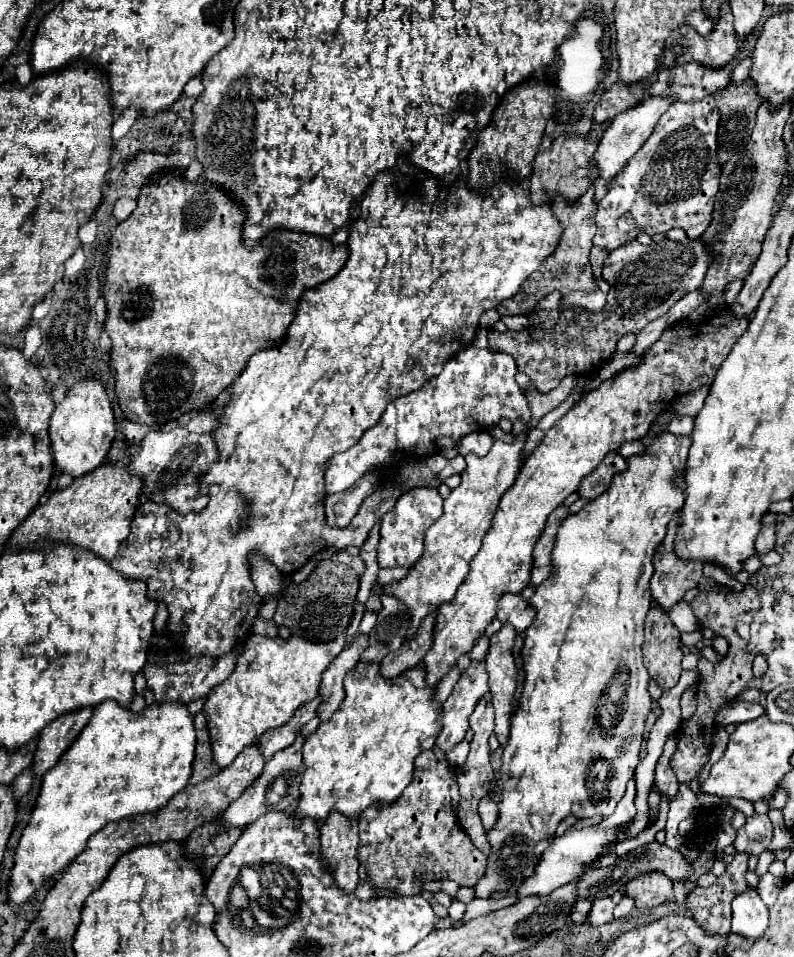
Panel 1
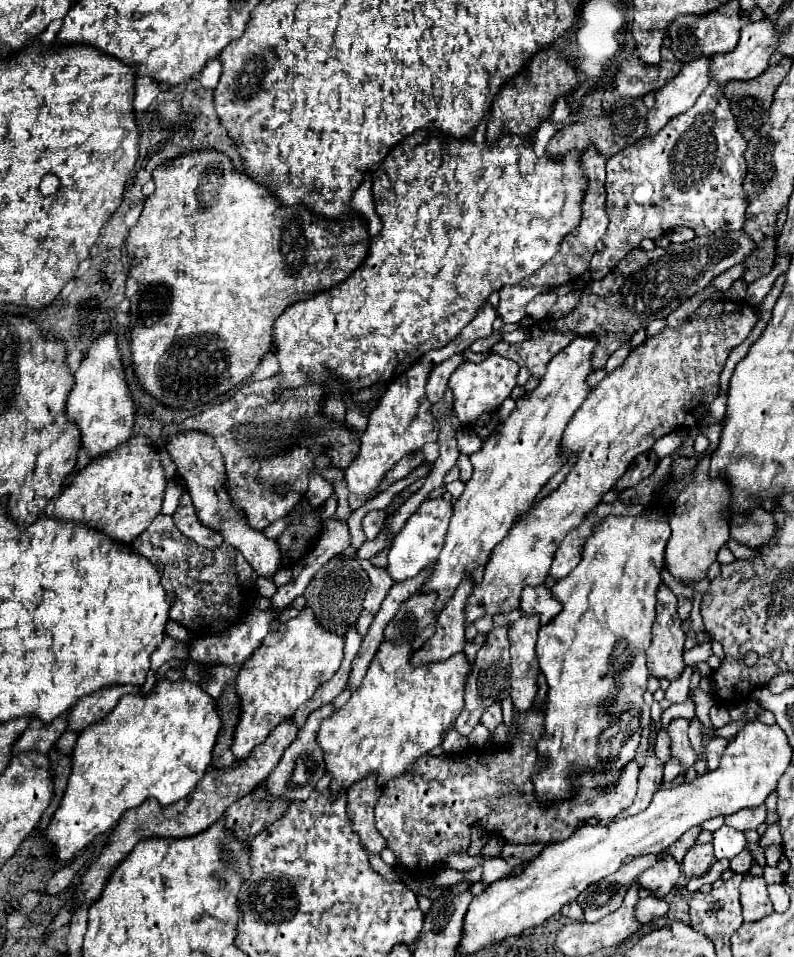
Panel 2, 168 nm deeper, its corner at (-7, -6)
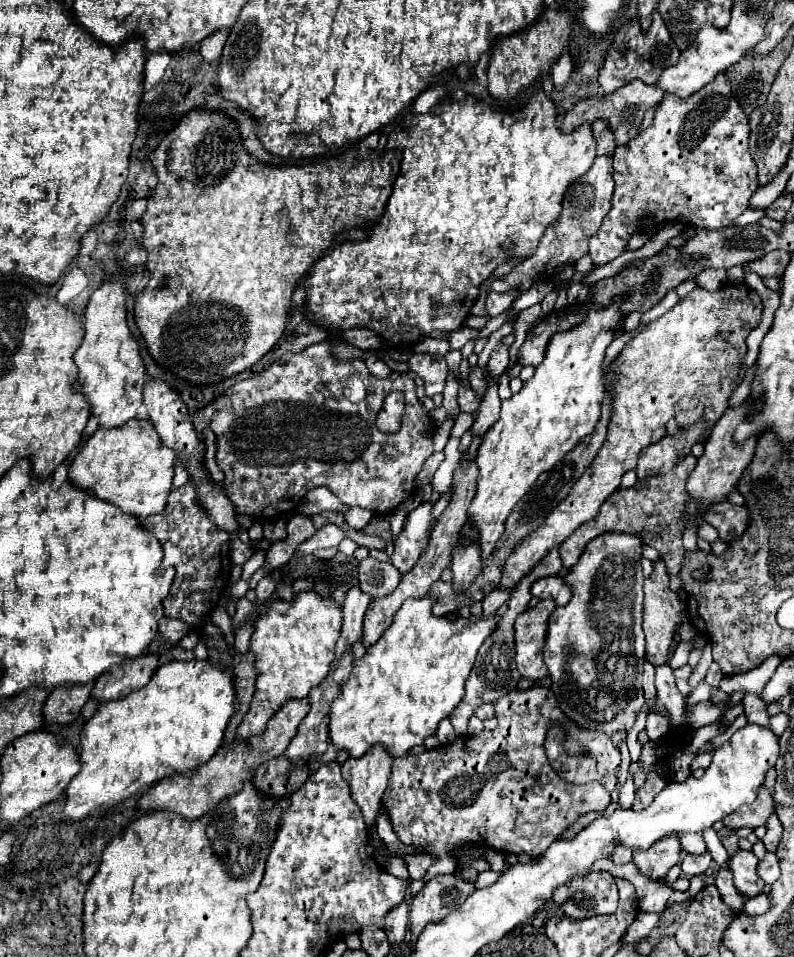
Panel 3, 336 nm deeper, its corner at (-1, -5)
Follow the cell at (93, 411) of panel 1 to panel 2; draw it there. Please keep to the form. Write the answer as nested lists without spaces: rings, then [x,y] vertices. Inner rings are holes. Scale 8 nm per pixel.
[[[107,332],[99,336],[75,372],[75,384],[67,398],[67,418],[79,428],[81,448],[85,448],[91,458],[99,458],[131,438],[135,404],[125,382],[115,334]]]

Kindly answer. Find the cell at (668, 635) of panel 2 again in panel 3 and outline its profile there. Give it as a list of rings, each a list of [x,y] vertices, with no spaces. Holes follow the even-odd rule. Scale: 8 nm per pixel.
[[[659,557],[653,563],[653,573],[651,577],[645,579],[645,601],[643,601],[643,631],[647,639],[647,659],[653,665],[663,665],[669,661],[669,645],[673,639],[673,631],[677,623],[683,621],[683,611],[681,611],[681,599],[671,591],[669,587],[669,575],[665,561]]]

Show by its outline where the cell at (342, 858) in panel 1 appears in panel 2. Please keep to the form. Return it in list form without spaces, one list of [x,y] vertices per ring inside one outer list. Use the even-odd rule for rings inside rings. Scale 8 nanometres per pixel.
[[[367,776],[347,790],[347,816],[369,856],[379,854],[385,848],[385,838],[377,832],[373,820],[373,806],[379,798],[379,792],[381,788],[375,784],[375,776]]]

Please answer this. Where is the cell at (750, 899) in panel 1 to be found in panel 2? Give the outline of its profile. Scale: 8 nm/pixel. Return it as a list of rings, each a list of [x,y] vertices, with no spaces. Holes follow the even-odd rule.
[[[745,874],[745,880],[741,884],[741,908],[743,908],[745,922],[757,922],[757,920],[773,914],[765,878],[761,878],[761,876],[755,878],[751,874]]]

